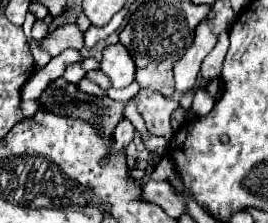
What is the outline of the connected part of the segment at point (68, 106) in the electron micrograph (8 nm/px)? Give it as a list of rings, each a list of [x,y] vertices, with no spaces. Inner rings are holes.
[[[61,77],[53,81],[43,93],[43,107],[57,115],[69,115],[97,123],[101,133],[111,137],[117,123],[123,119],[125,103],[113,101],[109,97],[89,97],[81,93],[77,85]]]

